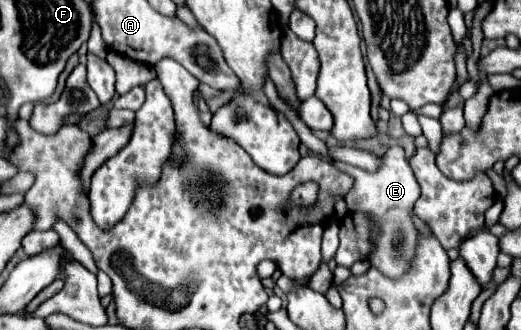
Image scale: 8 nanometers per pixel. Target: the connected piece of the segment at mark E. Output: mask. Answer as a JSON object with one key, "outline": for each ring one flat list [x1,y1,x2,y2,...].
{"outline":[[393,146,383,156,383,164,377,172,365,172,361,168,349,166,345,162,333,162,339,170,349,172,355,178,355,186,345,196,349,212,363,212,373,220,371,226,371,240,373,240,373,252,369,256,371,266,375,266,381,274,389,278,399,278,405,272,409,272,413,258,415,258,415,246,419,240,419,232,411,218,411,208,419,198,419,184,413,176,413,170,409,168,409,162,405,160,403,148]]}

